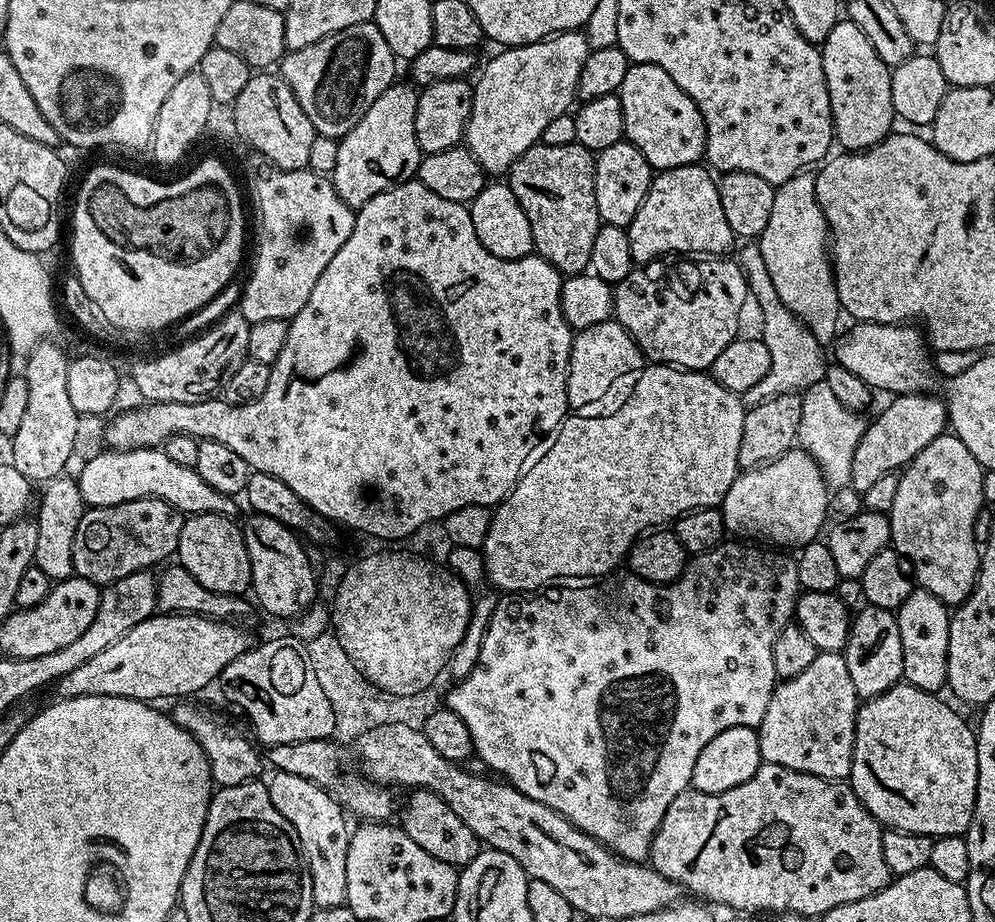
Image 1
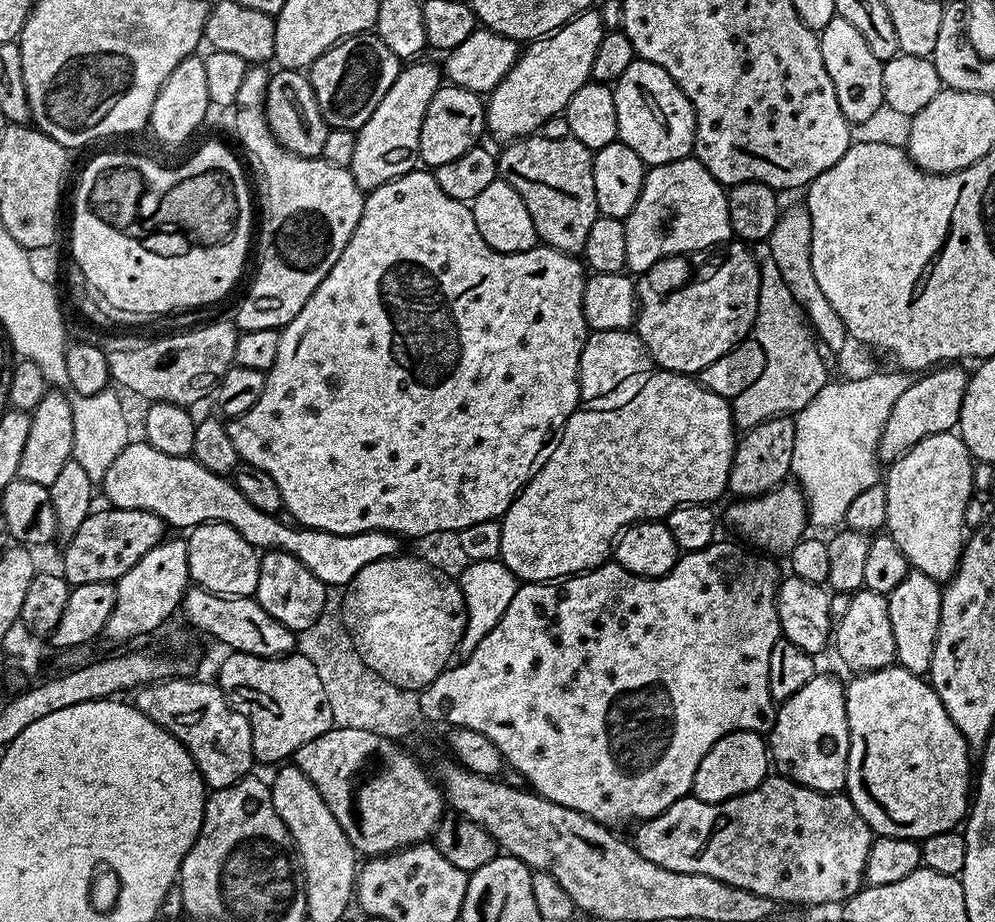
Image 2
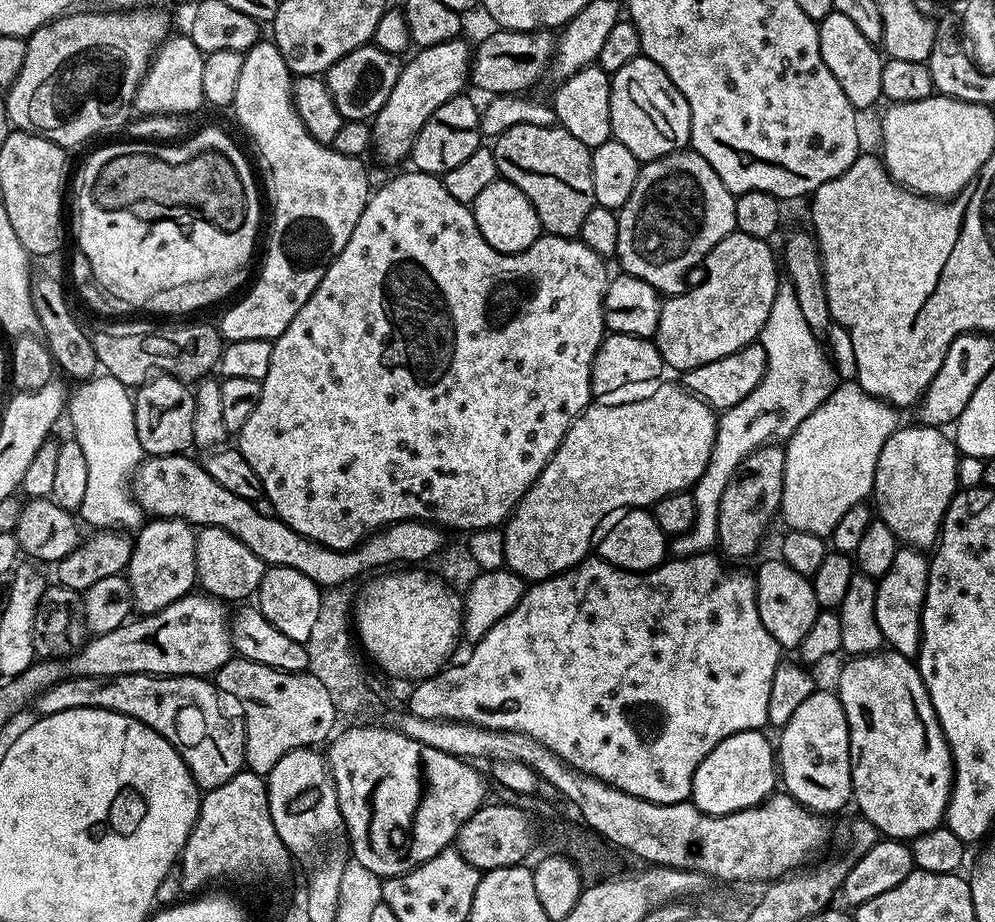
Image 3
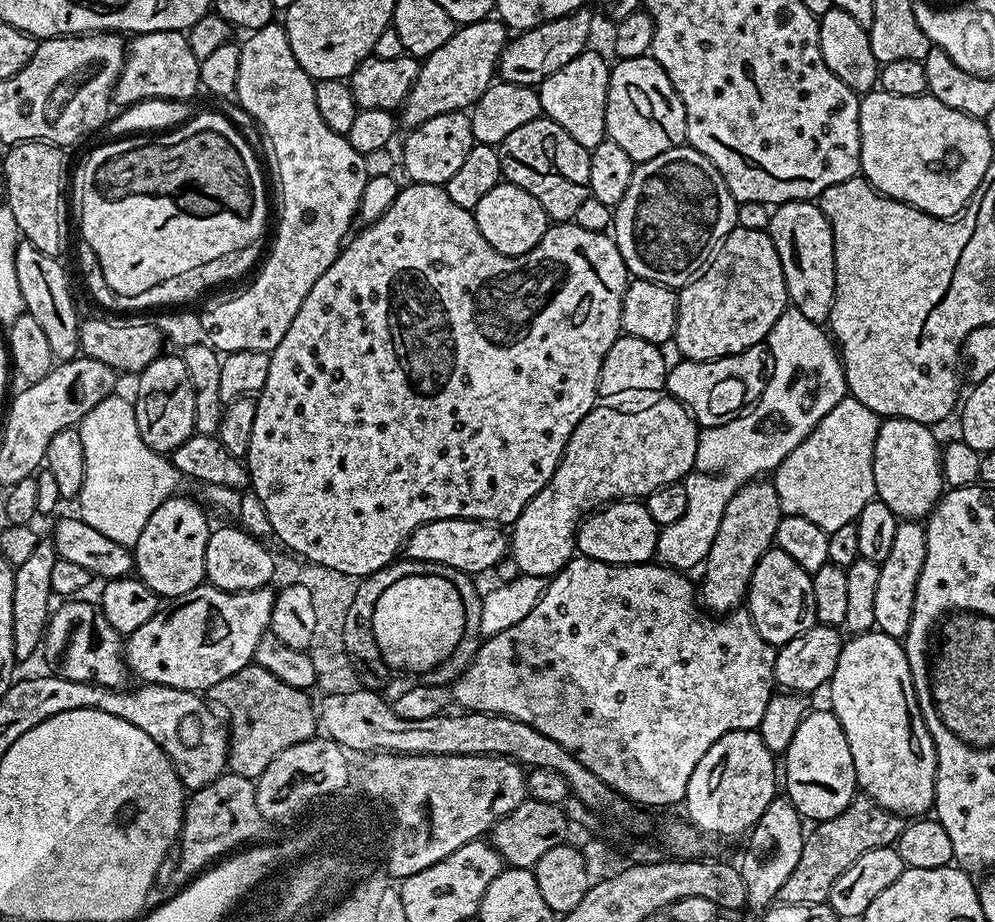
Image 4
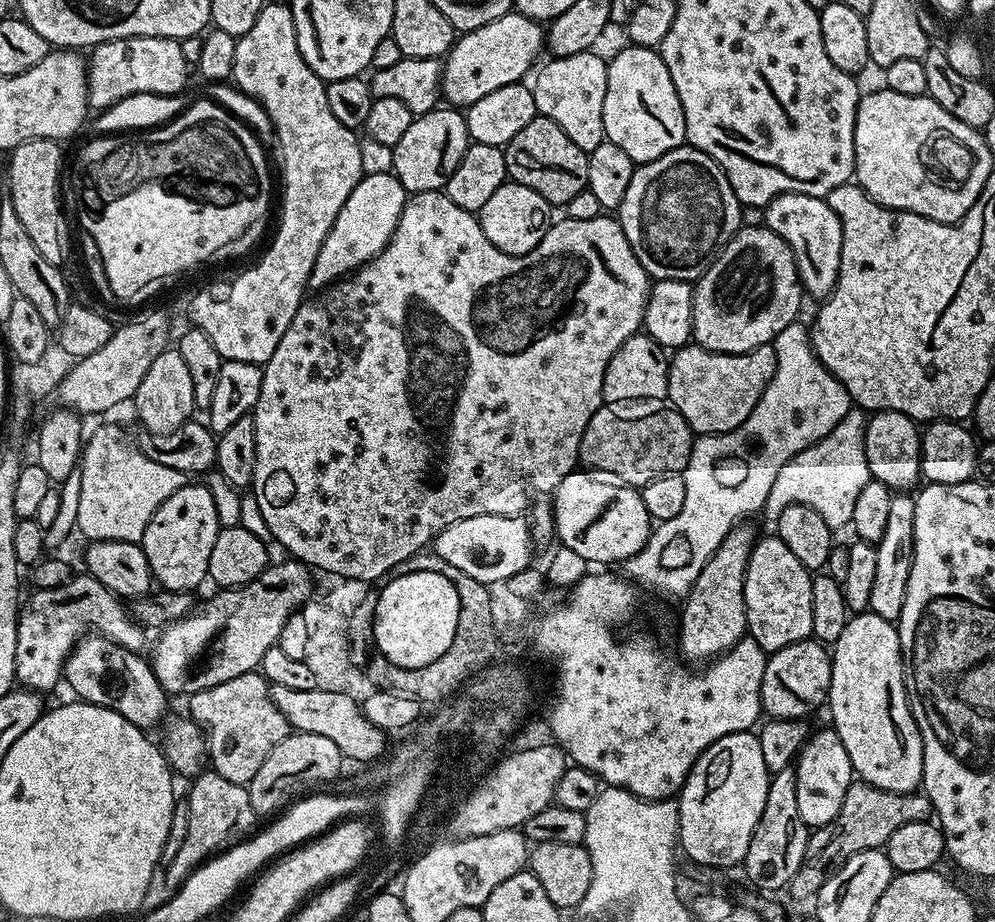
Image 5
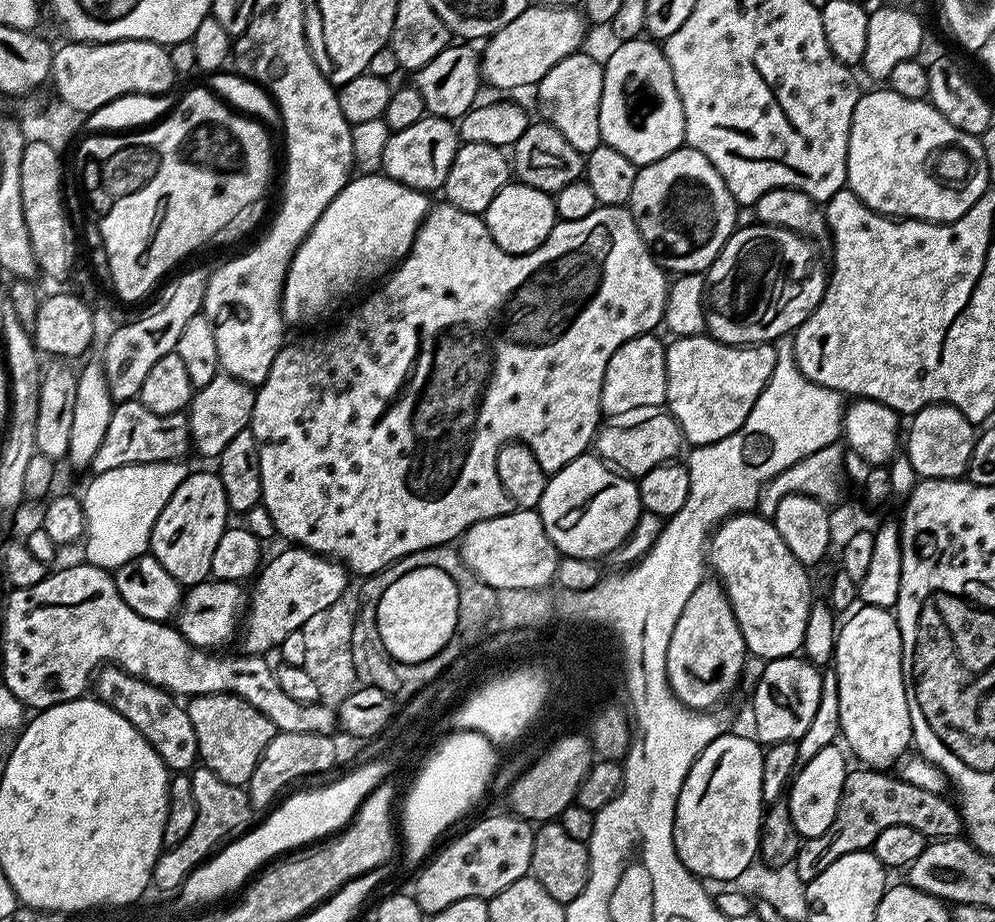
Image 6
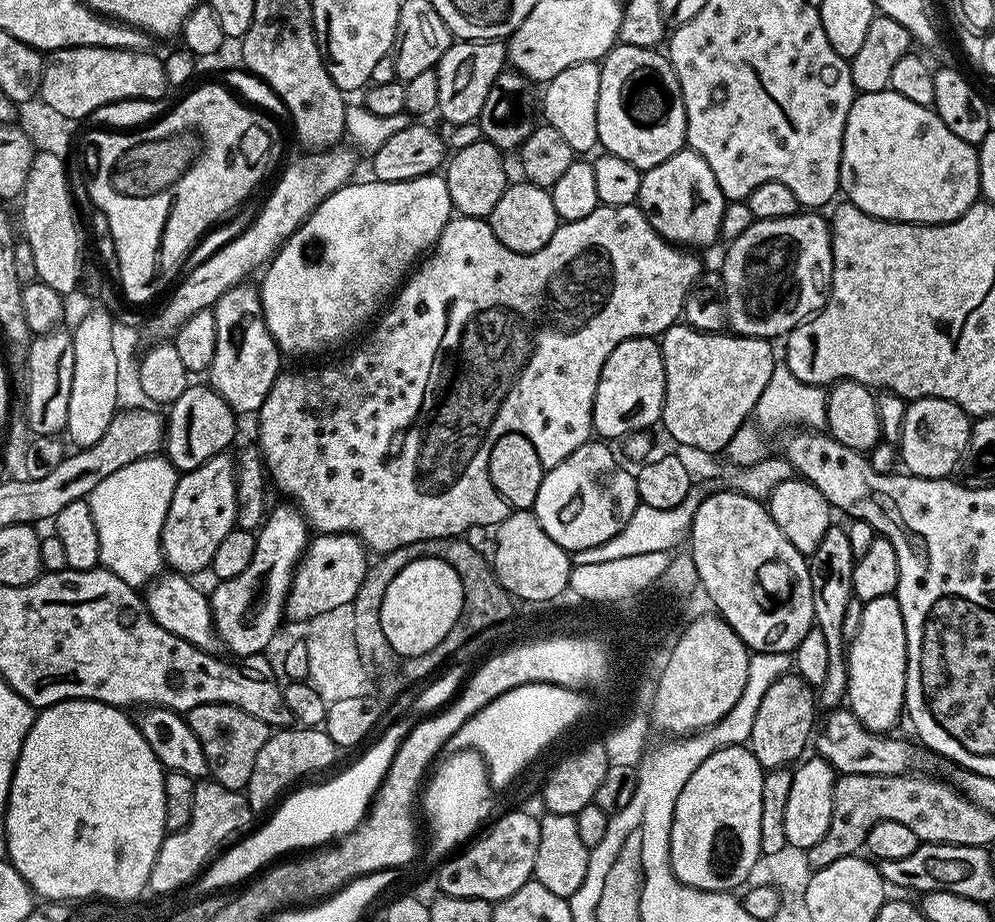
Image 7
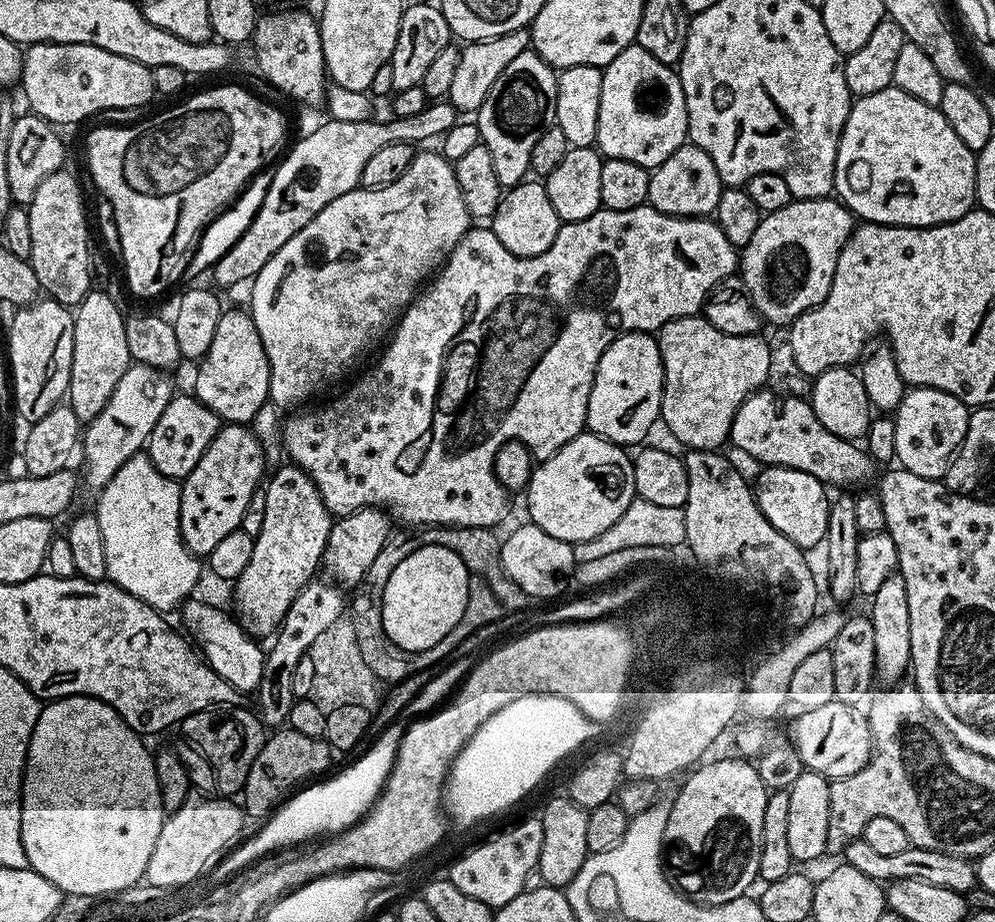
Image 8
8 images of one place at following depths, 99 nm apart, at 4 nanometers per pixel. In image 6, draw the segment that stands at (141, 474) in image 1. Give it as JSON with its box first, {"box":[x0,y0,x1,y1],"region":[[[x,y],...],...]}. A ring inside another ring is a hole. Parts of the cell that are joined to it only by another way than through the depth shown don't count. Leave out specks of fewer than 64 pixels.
{"box":[458,508,561,590],"region":[[[531,508],[514,510],[505,516],[490,518],[470,526],[458,541],[465,565],[482,583],[497,590],[544,590],[558,576],[561,557],[542,526],[539,511]]]}

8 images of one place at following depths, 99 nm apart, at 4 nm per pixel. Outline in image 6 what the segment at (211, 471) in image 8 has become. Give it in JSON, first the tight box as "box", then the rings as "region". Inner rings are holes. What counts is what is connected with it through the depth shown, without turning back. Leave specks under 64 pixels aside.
{"box":[150,471,230,586],"region":[[[189,471],[187,478],[174,490],[170,502],[162,506],[158,514],[158,522],[154,522],[150,555],[162,566],[166,566],[166,574],[174,578],[182,586],[201,584],[212,576],[214,549],[218,546],[218,538],[222,538],[224,529],[229,527],[230,513],[226,502],[226,490],[222,490],[222,482],[215,471]]]}

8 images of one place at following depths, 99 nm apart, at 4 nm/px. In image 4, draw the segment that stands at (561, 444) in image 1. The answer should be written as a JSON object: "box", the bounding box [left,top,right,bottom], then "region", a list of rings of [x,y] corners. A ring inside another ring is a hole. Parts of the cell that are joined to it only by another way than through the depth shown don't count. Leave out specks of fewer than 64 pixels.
{"box":[510,394,701,578],"region":[[[667,394],[631,410],[603,406],[589,410],[586,418],[578,422],[574,434],[570,434],[570,442],[566,442],[566,450],[550,482],[530,498],[520,517],[511,525],[510,548],[521,573],[545,578],[555,576],[577,551],[576,530],[589,514],[615,501],[646,498],[662,486],[681,483],[694,466],[700,434],[701,429],[693,420],[692,413]]]}

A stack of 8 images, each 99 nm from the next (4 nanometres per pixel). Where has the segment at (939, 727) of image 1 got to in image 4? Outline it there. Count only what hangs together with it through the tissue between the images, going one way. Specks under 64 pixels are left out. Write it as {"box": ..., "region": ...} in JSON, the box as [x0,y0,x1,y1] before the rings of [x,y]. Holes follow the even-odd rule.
{"box":[826,630,936,817],"region":[[[879,630],[845,639],[842,654],[838,654],[838,666],[834,666],[834,674],[826,688],[832,691],[830,710],[838,718],[846,734],[846,742],[850,742],[850,758],[854,758],[859,791],[895,816],[923,817],[927,813],[924,811],[927,808],[929,811],[936,802],[936,751],[914,694],[914,682],[903,643]]]}

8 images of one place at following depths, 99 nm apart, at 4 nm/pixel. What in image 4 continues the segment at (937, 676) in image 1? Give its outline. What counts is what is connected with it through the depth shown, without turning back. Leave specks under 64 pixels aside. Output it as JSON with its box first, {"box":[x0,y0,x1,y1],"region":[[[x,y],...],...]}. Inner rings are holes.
{"box":[874,520,926,641],"region":[[[900,520],[890,554],[879,563],[878,587],[874,589],[874,622],[879,631],[898,641],[903,641],[910,630],[910,618],[914,614],[914,594],[926,562],[924,529],[925,525],[919,520]]]}

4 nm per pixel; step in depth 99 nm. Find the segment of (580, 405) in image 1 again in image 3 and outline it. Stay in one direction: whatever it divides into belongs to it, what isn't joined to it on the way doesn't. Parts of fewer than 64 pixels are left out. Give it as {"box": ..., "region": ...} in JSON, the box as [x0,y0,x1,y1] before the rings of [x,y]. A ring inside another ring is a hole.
{"box":[592,332,666,406],"region":[[[621,332],[605,335],[592,363],[592,400],[606,406],[634,404],[638,399],[636,391],[639,388],[648,392],[658,390],[663,372],[666,372],[664,359],[651,339]]]}

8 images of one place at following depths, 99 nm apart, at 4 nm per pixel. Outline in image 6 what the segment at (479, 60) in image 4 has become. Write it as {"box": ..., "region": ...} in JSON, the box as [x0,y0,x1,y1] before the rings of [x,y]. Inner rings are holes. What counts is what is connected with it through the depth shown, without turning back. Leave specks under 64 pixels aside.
{"box":[480,6,585,89],"region":[[[529,6],[522,14],[518,14],[518,18],[514,18],[514,22],[509,22],[507,26],[502,26],[502,30],[487,37],[483,45],[485,48],[482,48],[480,52],[480,74],[483,83],[493,84],[496,88],[529,87],[528,89],[539,84],[542,78],[546,78],[546,74],[553,66],[558,66],[558,62],[562,62],[562,58],[566,58],[583,45],[580,43],[584,40],[585,17],[579,11],[577,12],[571,6],[563,8]]]}

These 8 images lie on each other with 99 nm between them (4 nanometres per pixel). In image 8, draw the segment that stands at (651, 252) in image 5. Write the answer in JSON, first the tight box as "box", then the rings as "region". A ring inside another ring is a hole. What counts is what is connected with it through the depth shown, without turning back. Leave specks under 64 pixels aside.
{"box":[647,142,721,218],"region":[[[685,142],[678,150],[674,150],[674,154],[670,154],[670,158],[666,158],[666,162],[651,169],[647,203],[671,216],[708,218],[716,211],[721,191],[720,175],[714,162],[710,162],[710,154],[691,142]]]}

